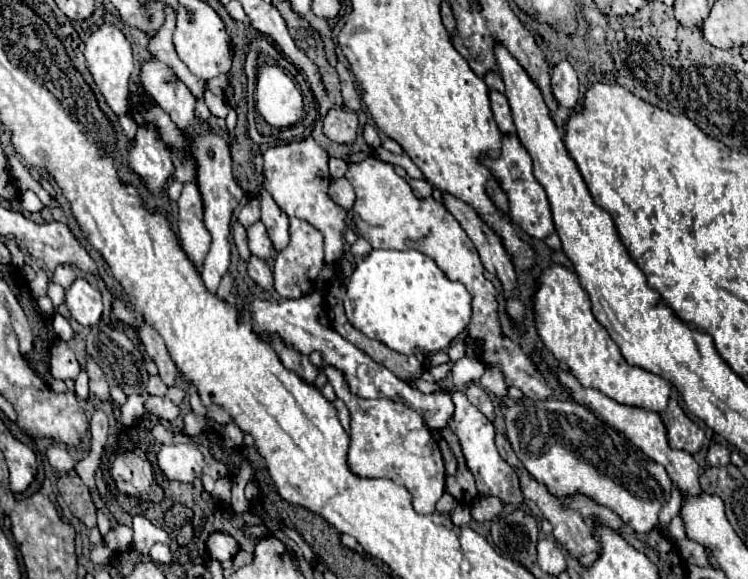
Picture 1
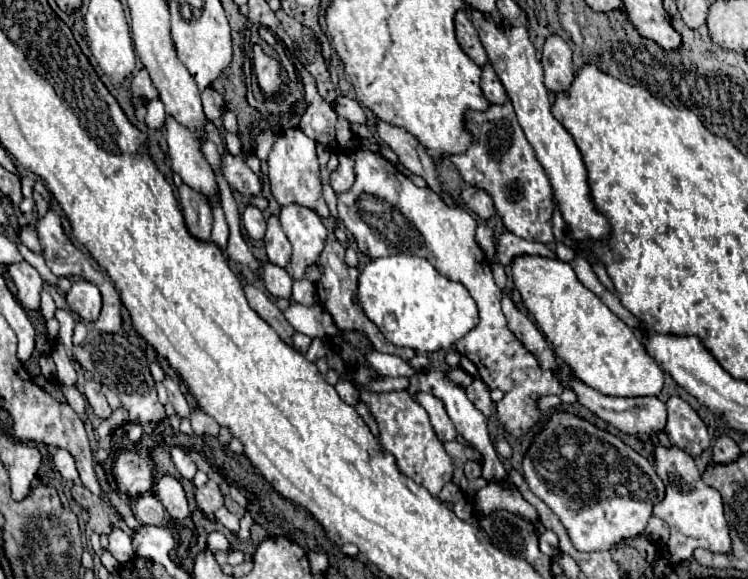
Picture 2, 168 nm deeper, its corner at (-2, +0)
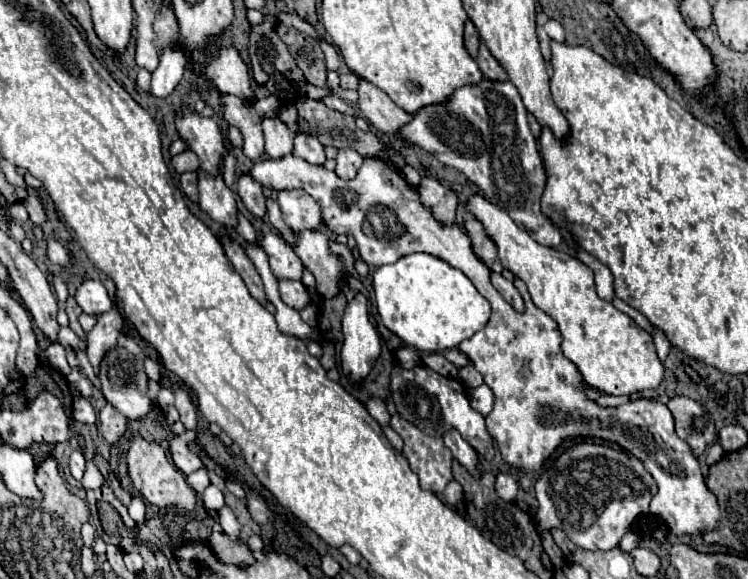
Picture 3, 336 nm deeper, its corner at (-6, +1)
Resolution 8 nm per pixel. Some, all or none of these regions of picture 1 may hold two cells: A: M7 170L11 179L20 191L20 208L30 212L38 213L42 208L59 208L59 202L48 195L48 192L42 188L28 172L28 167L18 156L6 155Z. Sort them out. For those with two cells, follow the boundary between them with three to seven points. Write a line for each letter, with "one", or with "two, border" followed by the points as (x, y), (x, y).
A: two, border (20, 192), (31, 190), (45, 206)

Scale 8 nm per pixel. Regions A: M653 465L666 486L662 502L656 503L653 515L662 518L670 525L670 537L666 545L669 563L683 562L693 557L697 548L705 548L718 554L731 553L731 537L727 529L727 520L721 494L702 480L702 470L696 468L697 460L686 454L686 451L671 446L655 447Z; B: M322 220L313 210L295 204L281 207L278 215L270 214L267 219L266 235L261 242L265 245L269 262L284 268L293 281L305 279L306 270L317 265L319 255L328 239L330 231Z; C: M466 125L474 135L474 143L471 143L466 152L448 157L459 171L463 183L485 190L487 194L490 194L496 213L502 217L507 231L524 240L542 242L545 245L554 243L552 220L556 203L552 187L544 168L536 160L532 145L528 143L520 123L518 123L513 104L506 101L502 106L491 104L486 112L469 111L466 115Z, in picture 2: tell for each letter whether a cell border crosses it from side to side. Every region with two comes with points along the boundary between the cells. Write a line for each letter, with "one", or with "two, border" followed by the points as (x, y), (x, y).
A: one
B: two, border (278, 214), (282, 230), (292, 248), (290, 259), (283, 267)
C: one

